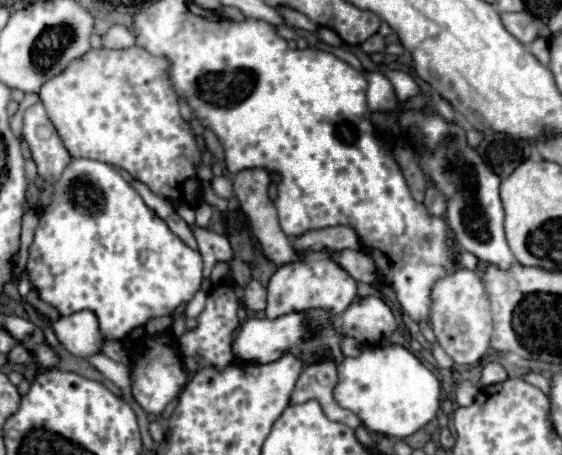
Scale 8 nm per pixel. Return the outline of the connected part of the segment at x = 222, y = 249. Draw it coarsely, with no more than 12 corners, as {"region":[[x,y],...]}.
{"region":[[195,226],[205,278],[215,262],[231,262],[227,236]]}

